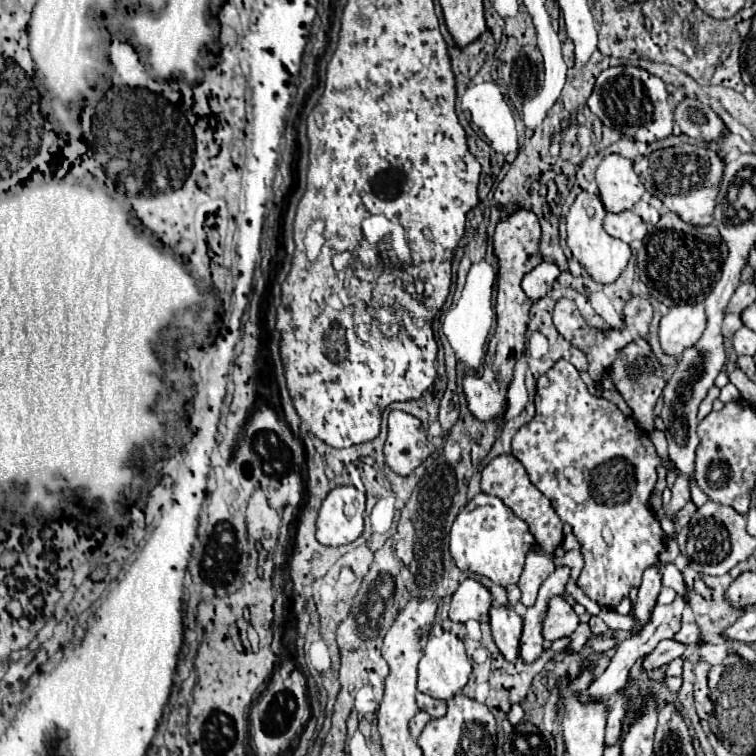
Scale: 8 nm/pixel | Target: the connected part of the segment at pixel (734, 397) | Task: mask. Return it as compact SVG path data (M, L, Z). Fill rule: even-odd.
M727 383L727 385L721 389L719 399L721 399L723 403L729 403L729 401L739 401L741 395L739 395L739 391L737 391L737 387L735 387L733 383Z

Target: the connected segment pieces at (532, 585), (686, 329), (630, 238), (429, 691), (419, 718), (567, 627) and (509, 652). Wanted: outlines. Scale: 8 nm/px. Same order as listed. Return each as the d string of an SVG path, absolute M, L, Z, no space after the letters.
M527 553L527 559L525 559L525 567L523 567L523 573L521 573L521 579L517 583L517 587L521 589L521 603L531 607L535 603L535 597L537 597L537 591L539 591L539 585L547 579L547 575L555 571L555 563L551 561L551 557L543 555L543 553Z
M703 303L677 305L663 315L659 325L661 347L665 353L679 357L685 349L693 347L707 327L707 315Z
M623 211L623 213L617 213L617 215L607 213L603 227L611 237L617 237L625 243L641 241L647 235L645 221L639 215L635 215L633 211Z
M447 631L439 637L429 635L429 641L423 649L423 657L419 661L419 681L417 681L419 691L437 699L451 699L455 693L459 693L465 687L469 675L471 675L471 661L465 653L463 641Z
M421 711L421 713L417 713L413 719L411 719L411 723L409 723L409 729L411 729L411 735L417 739L419 737L419 733L423 731L423 727L429 723L429 715L425 713L425 711Z
M563 595L551 599L545 621L543 621L543 637L547 641L555 641L571 635L579 625L579 617L573 607L565 601Z
M491 607L491 633L493 639L507 661L519 655L519 635L523 631L523 617L515 613L513 607Z

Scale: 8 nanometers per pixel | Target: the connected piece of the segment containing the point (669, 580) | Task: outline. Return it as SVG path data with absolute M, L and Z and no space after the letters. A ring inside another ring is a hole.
M673 563L663 569L663 585L675 589L679 595L685 595L685 591L687 591L687 589L685 589L683 575L679 573L679 569L677 569Z

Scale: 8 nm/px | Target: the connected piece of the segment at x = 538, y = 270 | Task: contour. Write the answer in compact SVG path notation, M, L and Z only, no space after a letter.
M541 263L523 277L521 287L531 301L539 301L543 295L551 291L553 281L557 277L559 277L559 269L555 263Z

